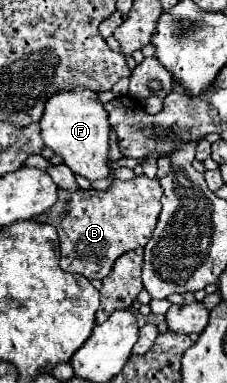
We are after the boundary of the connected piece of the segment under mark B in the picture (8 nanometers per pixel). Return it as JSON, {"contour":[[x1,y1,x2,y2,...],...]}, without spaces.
{"contour":[[135,176,133,180,121,182,113,180,113,184,107,190,77,190,77,192,67,192,59,190,59,200,55,206,45,210,37,220,53,224,59,234,59,252,61,252,61,268,67,272,75,272,85,276,87,280,103,280,109,274,109,268,113,262,139,246,145,246,151,238,151,232,157,224,159,212,161,212,161,196,163,188,159,184,159,178,151,180,147,176]]}

